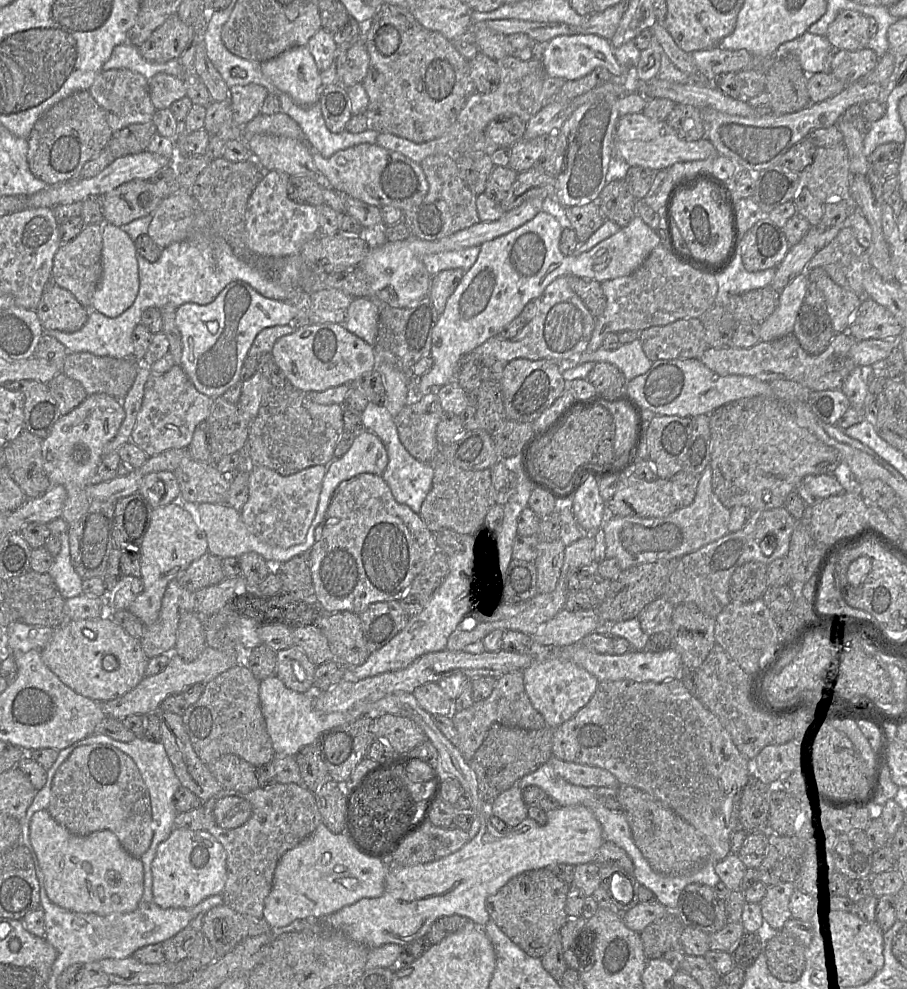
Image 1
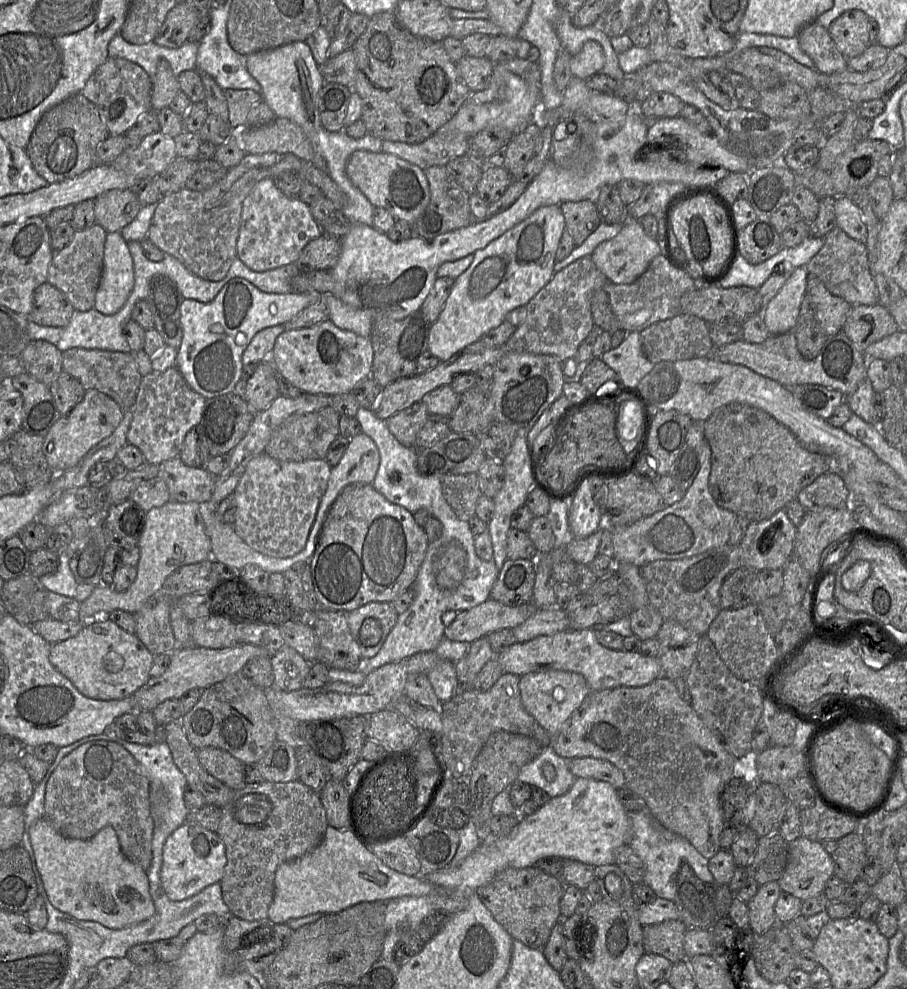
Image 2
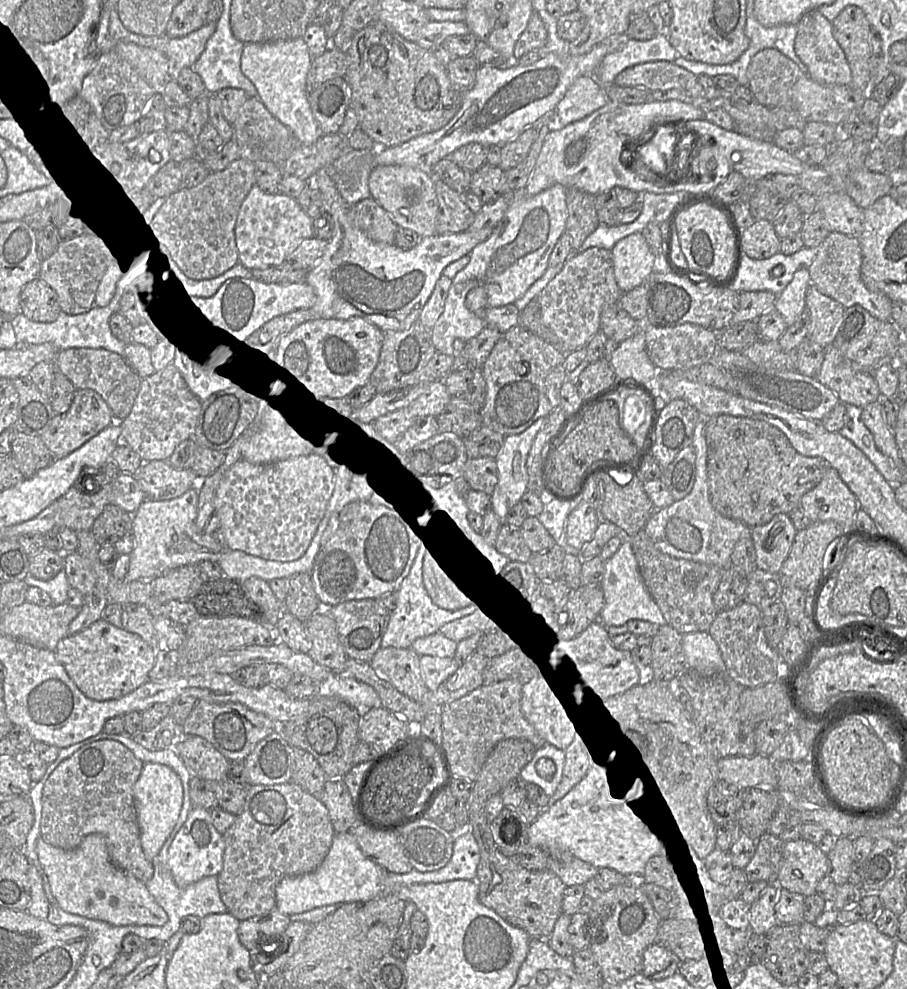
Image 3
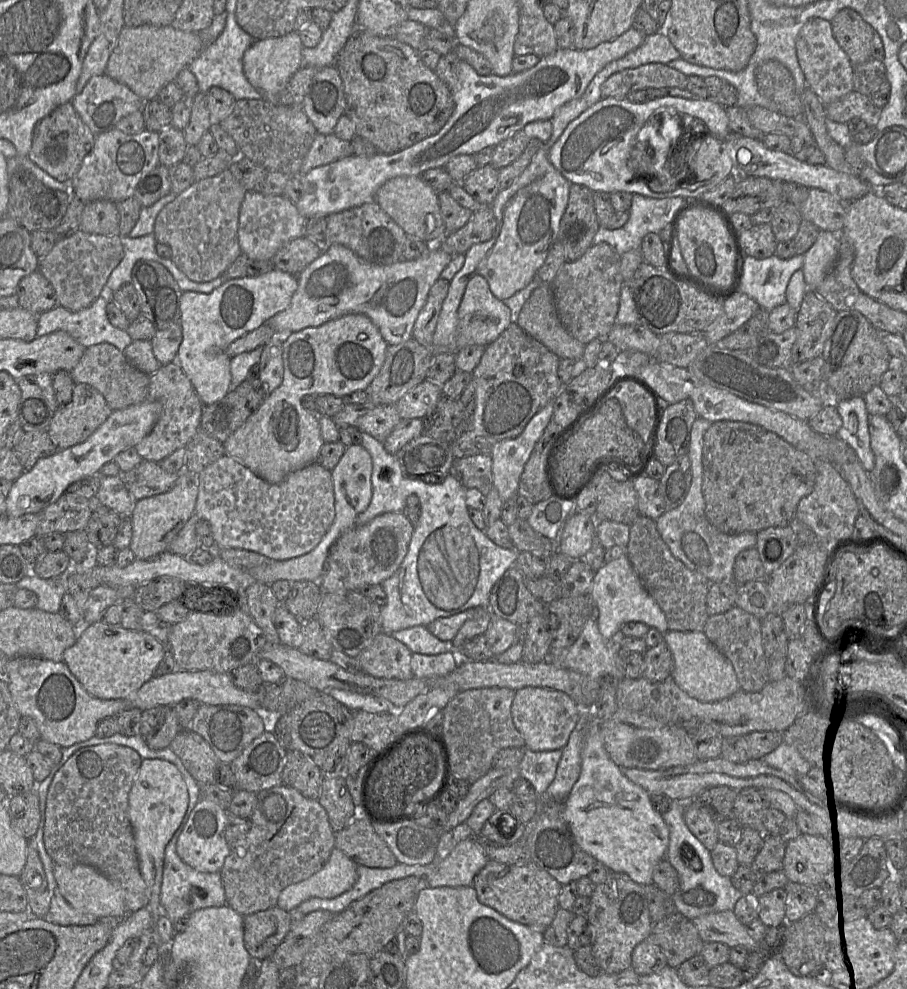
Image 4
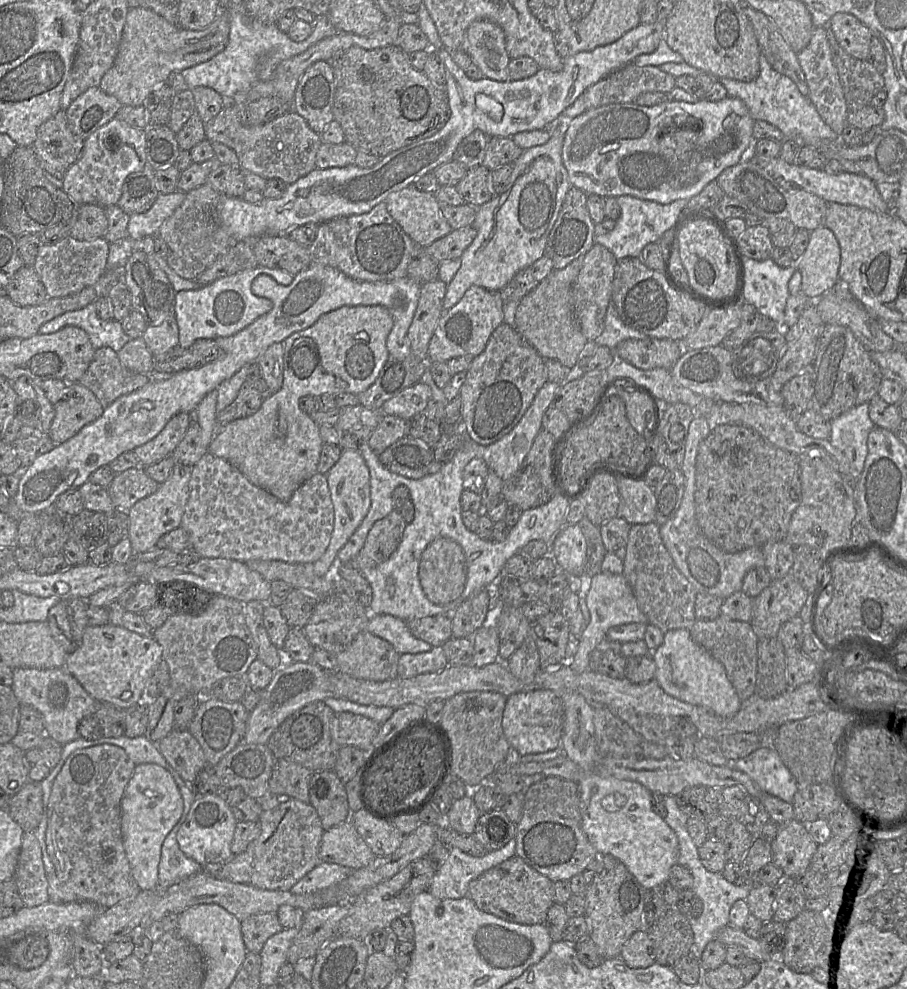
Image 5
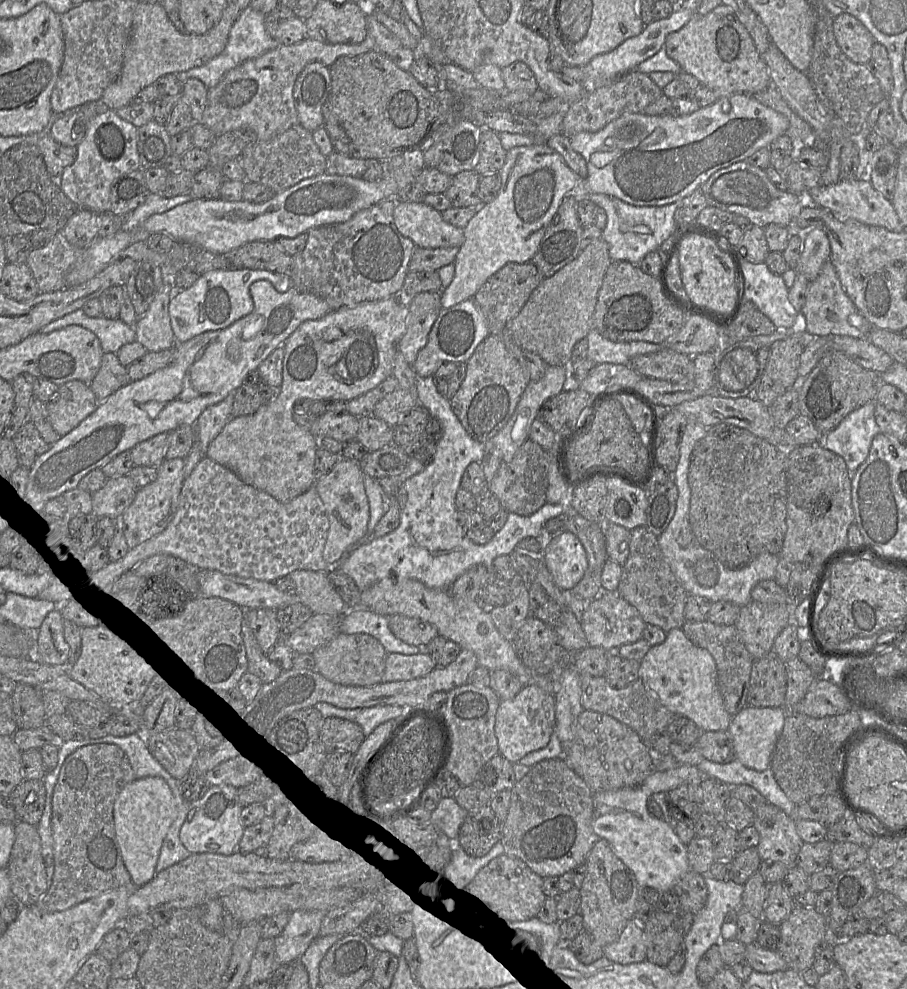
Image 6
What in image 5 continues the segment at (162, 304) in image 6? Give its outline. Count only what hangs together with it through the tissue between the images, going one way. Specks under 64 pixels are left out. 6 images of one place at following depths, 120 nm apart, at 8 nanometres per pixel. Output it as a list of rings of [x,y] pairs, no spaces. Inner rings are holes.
[[[175,315],[166,317],[158,325],[148,325],[143,337],[154,357],[163,356],[179,345],[179,330]]]

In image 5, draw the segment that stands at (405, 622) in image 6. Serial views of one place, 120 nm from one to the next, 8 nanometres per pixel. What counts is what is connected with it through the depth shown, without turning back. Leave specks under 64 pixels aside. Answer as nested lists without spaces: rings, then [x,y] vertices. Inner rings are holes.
[[[436,615],[405,621],[412,635],[429,643],[442,646],[452,638],[451,615]]]

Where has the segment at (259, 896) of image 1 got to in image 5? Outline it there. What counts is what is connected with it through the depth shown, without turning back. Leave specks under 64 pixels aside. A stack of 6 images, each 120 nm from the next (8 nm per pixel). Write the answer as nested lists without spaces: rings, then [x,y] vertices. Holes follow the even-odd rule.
[[[273,794],[260,800],[260,834],[246,850],[219,867],[219,877],[232,883],[259,889],[290,891],[314,867],[320,864],[319,849],[324,833],[321,820],[310,803],[280,798]]]

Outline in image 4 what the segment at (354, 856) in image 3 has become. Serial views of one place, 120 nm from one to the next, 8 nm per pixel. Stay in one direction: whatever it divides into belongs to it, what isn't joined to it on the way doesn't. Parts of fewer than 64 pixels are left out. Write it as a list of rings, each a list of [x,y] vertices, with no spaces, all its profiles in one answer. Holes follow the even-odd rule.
[[[334,848],[321,870],[282,890],[276,906],[290,912],[310,898],[335,898],[354,885],[357,880],[357,867],[343,851]]]

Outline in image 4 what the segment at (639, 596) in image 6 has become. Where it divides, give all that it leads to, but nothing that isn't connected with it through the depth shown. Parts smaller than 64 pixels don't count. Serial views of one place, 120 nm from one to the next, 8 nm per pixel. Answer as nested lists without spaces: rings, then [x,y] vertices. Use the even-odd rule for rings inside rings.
[[[639,516],[630,525],[626,555],[645,589],[664,612],[669,630],[703,631],[709,617],[706,606],[706,596],[711,583],[700,574],[688,569],[680,560],[672,555],[669,547],[665,544],[657,530],[655,520],[645,516]]]

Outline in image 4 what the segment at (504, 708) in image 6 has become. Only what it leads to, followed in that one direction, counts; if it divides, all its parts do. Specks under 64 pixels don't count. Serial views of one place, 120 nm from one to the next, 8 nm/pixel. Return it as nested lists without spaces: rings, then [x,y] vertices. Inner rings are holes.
[[[524,687],[515,691],[511,706],[515,727],[525,741],[525,748],[538,751],[563,749],[581,717],[581,708],[562,691],[542,687]]]

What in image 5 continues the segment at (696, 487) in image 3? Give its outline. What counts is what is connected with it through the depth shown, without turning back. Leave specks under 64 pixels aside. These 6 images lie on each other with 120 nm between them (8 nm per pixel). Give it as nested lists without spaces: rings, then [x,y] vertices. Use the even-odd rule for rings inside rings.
[[[696,415],[688,430],[684,460],[681,470],[685,476],[685,490],[680,507],[672,519],[659,528],[663,544],[670,553],[676,567],[695,587],[698,593],[708,593],[722,599],[742,589],[747,571],[756,566],[764,566],[762,547],[749,547],[727,553],[713,544],[700,529],[695,516],[696,457],[700,443],[707,438],[712,429],[708,417]]]

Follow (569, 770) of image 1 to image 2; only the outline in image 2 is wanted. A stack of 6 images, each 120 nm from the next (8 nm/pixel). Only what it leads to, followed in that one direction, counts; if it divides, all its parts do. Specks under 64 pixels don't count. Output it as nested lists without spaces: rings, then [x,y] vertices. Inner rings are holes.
[[[592,757],[576,758],[569,762],[569,769],[576,778],[604,781],[616,790],[626,788],[623,772],[607,760]]]

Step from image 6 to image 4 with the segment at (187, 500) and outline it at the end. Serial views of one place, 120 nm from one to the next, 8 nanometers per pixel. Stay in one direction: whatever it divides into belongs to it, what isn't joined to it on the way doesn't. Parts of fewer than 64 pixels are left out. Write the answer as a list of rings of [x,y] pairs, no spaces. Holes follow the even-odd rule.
[[[224,454],[198,475],[195,514],[207,521],[219,548],[245,549],[272,560],[287,560],[312,551],[331,527],[335,518],[331,471],[317,461],[296,470],[278,484],[270,484],[255,475],[238,460]]]

